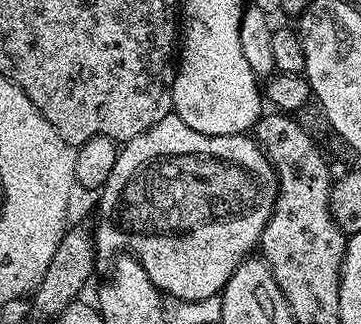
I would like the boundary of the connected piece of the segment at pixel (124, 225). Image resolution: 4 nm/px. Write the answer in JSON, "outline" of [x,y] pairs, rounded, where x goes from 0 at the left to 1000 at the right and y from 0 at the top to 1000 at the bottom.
{"outline":[[[471,355],[440,367],[440,380],[429,380],[429,392],[418,392],[407,404],[396,404],[396,417],[343,438],[332,451],[319,491],[319,519],[307,525],[307,540],[291,574],[277,583],[274,608],[280,608],[280,623],[269,633],[269,701],[263,698],[266,802],[280,812],[285,806],[302,812],[327,787],[366,787],[380,796],[396,836],[407,836],[418,873],[429,873],[429,886],[443,892],[449,907],[493,917],[501,926],[546,929],[604,914],[651,833],[698,784],[690,778],[698,769],[704,778],[715,765],[729,725],[729,701],[751,676],[756,642],[767,623],[767,525],[756,519],[756,506],[698,420],[662,410],[596,417],[593,423],[562,417],[551,404],[518,392],[518,380],[507,380],[507,367]]]}

